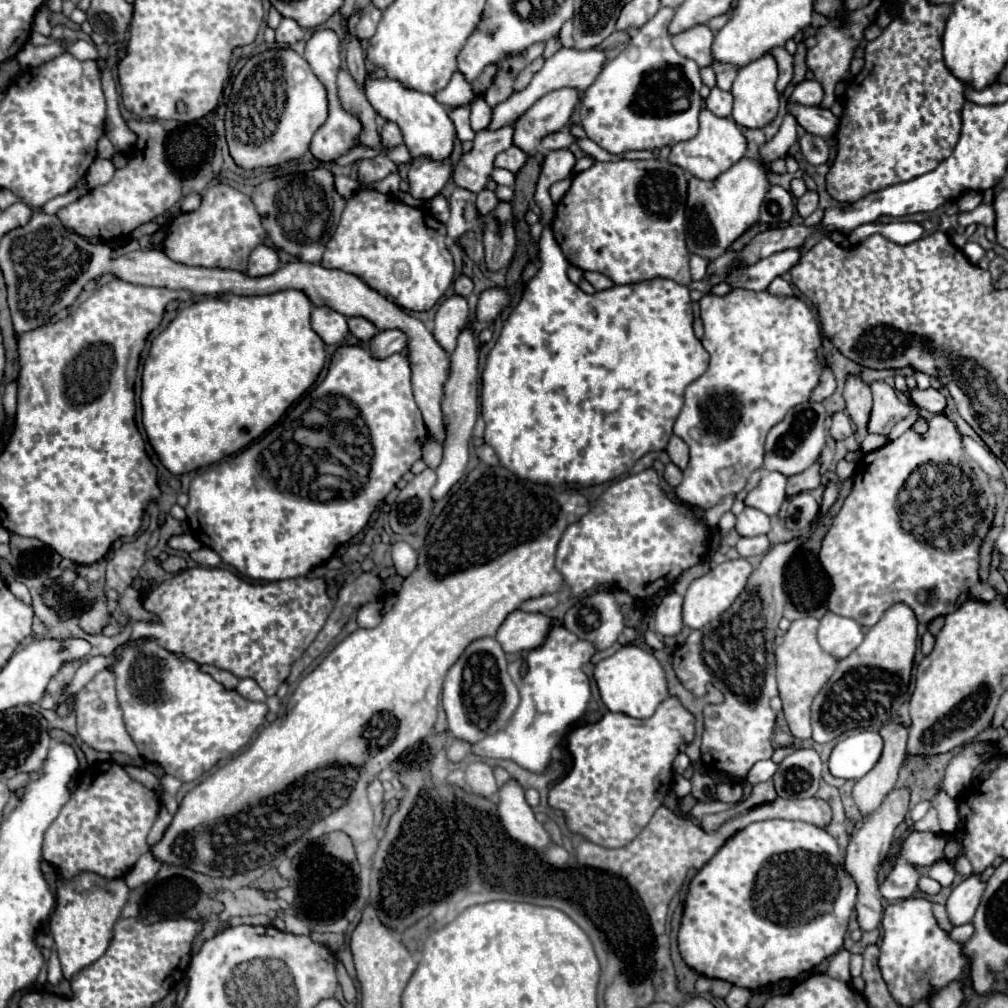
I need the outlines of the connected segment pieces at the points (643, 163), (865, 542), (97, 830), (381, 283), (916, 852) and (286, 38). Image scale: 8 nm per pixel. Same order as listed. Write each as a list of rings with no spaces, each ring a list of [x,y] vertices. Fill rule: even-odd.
[[[616,160],[594,162],[588,170],[574,176],[570,190],[556,206],[552,232],[566,260],[580,270],[606,274],[614,284],[632,284],[654,276],[670,278],[682,286],[692,282],[690,252],[686,248],[684,208],[686,208],[688,174],[664,160]]]
[[[936,414],[928,420],[928,424],[930,428],[924,434],[908,428],[898,440],[888,442],[886,446],[860,458],[854,472],[854,488],[822,540],[818,558],[832,580],[828,608],[834,614],[848,616],[862,626],[874,626],[890,604],[910,606],[918,616],[918,624],[928,624],[936,616],[954,612],[962,594],[978,602],[996,600],[996,590],[978,576],[978,552],[988,530],[992,528],[996,504],[988,476],[966,454],[962,436],[950,418]],[[920,464],[922,478],[912,478]]]
[[[100,762],[90,766],[80,784],[70,790],[70,800],[58,818],[44,832],[42,858],[50,862],[64,880],[72,880],[80,872],[94,872],[112,880],[126,876],[134,862],[150,850],[148,834],[160,810],[160,796],[142,782],[132,780],[124,766],[116,762]]]
[[[356,192],[352,200],[346,202],[338,228],[330,242],[326,244],[326,252],[322,258],[324,268],[338,268],[362,278],[370,288],[380,292],[390,302],[398,304],[404,310],[430,310],[448,290],[454,278],[452,254],[446,246],[446,226],[434,220],[428,210],[412,208],[404,202],[394,200],[382,192]]]
[[[910,832],[902,842],[900,856],[912,866],[932,866],[934,862],[944,858],[946,836],[942,834],[926,834],[926,832]]]
[[[282,18],[280,26],[276,28],[276,42],[278,42],[278,44],[288,44],[288,46],[292,46],[292,44],[296,44],[296,42],[302,40],[302,38],[304,38],[304,30],[302,30],[294,20]]]

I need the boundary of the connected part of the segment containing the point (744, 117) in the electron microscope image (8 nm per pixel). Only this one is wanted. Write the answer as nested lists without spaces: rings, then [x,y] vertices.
[[[764,54],[758,60],[752,60],[750,64],[742,66],[736,74],[736,80],[732,84],[732,96],[734,96],[734,110],[732,110],[732,118],[738,126],[742,128],[764,128],[768,126],[778,112],[778,104],[780,104],[780,94],[776,92],[776,78],[778,78],[778,70],[776,70],[776,62],[772,56]]]

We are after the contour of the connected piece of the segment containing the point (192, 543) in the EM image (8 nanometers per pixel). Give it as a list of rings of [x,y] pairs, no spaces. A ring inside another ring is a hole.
[[[176,534],[176,536],[170,536],[168,546],[174,546],[176,550],[184,550],[184,552],[194,552],[198,550],[200,544],[192,534]]]

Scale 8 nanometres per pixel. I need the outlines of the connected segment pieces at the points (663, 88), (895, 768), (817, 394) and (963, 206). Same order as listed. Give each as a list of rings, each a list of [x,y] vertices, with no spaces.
[[[662,6],[652,20],[636,30],[630,46],[626,46],[612,62],[608,62],[602,68],[600,76],[594,80],[594,84],[584,92],[584,98],[580,102],[580,126],[590,140],[594,140],[610,154],[674,146],[682,140],[690,140],[698,132],[698,112],[702,110],[700,68],[698,64],[694,64],[694,60],[684,58],[672,46],[672,40],[668,36],[668,24],[674,18],[674,12],[674,8]]]
[[[888,722],[878,728],[878,734],[884,740],[882,756],[878,764],[854,784],[852,792],[862,814],[874,812],[886,798],[886,792],[896,788],[898,772],[904,760],[908,728],[900,722]]]
[[[826,366],[824,372],[822,372],[818,386],[816,386],[811,394],[810,401],[822,402],[824,398],[832,396],[834,390],[836,390],[836,378],[834,378],[830,366]]]
[[[964,192],[958,198],[958,212],[972,212],[982,202],[982,194],[978,192]]]

